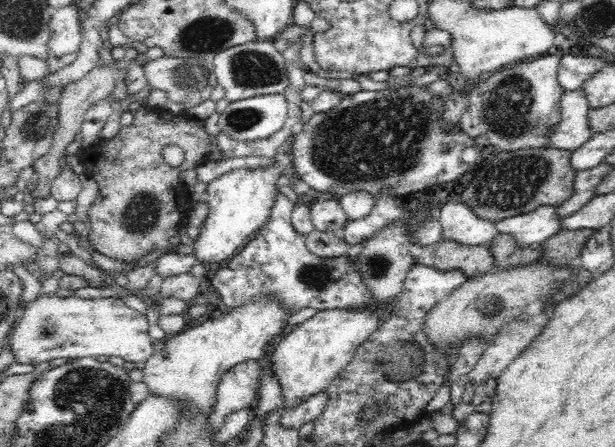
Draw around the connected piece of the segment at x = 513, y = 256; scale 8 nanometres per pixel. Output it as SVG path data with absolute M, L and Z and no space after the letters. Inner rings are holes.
M499 233L493 240L487 242L491 255L493 255L493 265L501 269L509 265L529 265L541 256L541 246L529 248L521 247L515 243L515 237L511 234Z

